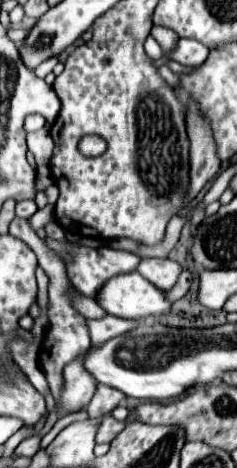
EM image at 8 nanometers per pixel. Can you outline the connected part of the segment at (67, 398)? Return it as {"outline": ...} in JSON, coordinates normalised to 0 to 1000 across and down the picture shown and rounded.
{"outline":[[[333,759],[300,776],[283,776],[283,784],[266,793],[274,823],[266,823],[266,840],[249,853],[266,882],[333,878],[342,870],[359,870],[409,831],[409,814],[359,788],[359,767],[367,767],[367,759]]]}

